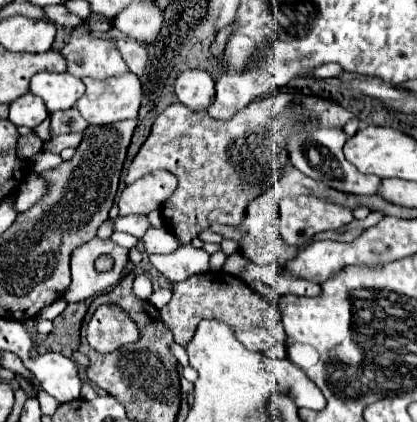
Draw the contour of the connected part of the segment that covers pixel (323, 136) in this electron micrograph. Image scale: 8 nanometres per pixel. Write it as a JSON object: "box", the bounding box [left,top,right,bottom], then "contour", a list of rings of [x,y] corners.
{"box":[287,129,381,195],"contour":[[[313,129],[309,133],[299,133],[293,135],[287,143],[289,147],[289,157],[293,167],[297,167],[303,175],[325,183],[327,187],[333,187],[337,191],[343,193],[353,193],[353,195],[375,195],[381,179],[377,175],[365,175],[359,173],[355,165],[351,165],[345,157],[343,157],[343,143],[347,141],[343,129]]]}

